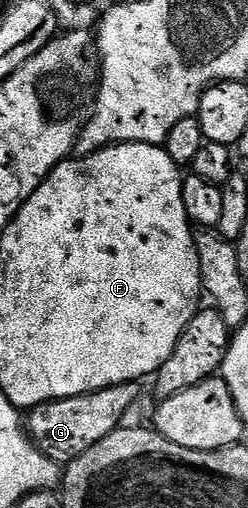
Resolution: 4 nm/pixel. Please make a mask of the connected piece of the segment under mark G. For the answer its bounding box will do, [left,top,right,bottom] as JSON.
[24,383,138,466]

